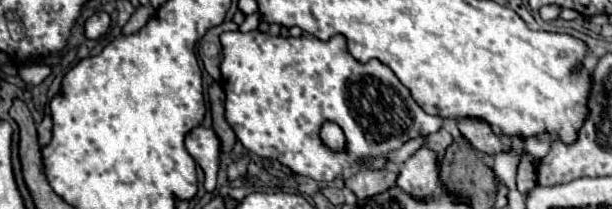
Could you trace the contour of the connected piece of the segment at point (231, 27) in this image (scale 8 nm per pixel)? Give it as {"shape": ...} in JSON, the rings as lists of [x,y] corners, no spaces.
{"shape":[[[224,21],[222,25],[212,27],[204,35],[204,39],[198,43],[200,59],[202,59],[205,70],[212,75],[214,81],[220,81],[220,71],[218,69],[220,69],[220,51],[222,51],[222,47],[220,47],[218,37],[224,31],[236,31],[236,29],[238,29],[238,25],[234,21]]]}

